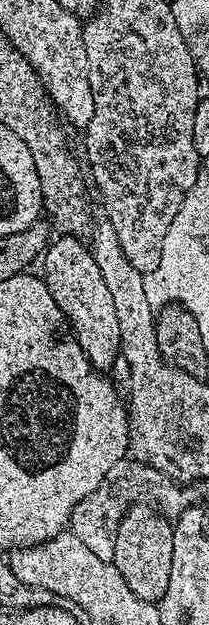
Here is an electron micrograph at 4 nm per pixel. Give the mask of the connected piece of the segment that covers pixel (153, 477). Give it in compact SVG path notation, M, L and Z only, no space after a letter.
M132 458L120 460L115 462L115 466L111 466L111 470L107 470L103 482L99 482L99 486L91 490L87 498L80 500L75 510L71 510L67 531L75 538L79 538L79 542L89 547L98 558L109 560L113 555L111 522L120 520L130 506L142 502L156 508L166 518L180 516L187 507L185 492L180 487L184 488L178 481L172 480L166 472L155 470L142 460Z

